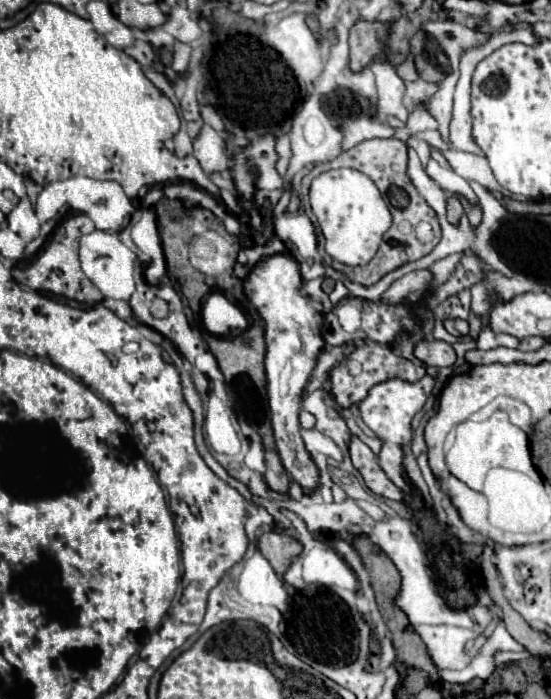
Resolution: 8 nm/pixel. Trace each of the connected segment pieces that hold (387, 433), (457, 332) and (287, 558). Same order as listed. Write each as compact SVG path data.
M425 374L419 382L407 382L401 378L391 378L387 382L381 382L369 390L369 396L359 402L359 412L363 422L375 432L375 436L383 442L381 452L379 452L379 466L387 474L387 478L399 486L403 492L415 492L413 486L405 480L405 470L403 470L403 458L405 446L411 446L413 442L413 428L411 420L413 416L423 408L425 400L429 398L431 390L435 386L435 378Z
M445 320L443 324L445 324L447 332L453 334L453 336L465 338L469 334L469 322L467 320Z
M263 534L257 542L261 554L271 562L277 576L283 578L291 562L303 552L303 544L287 534Z

